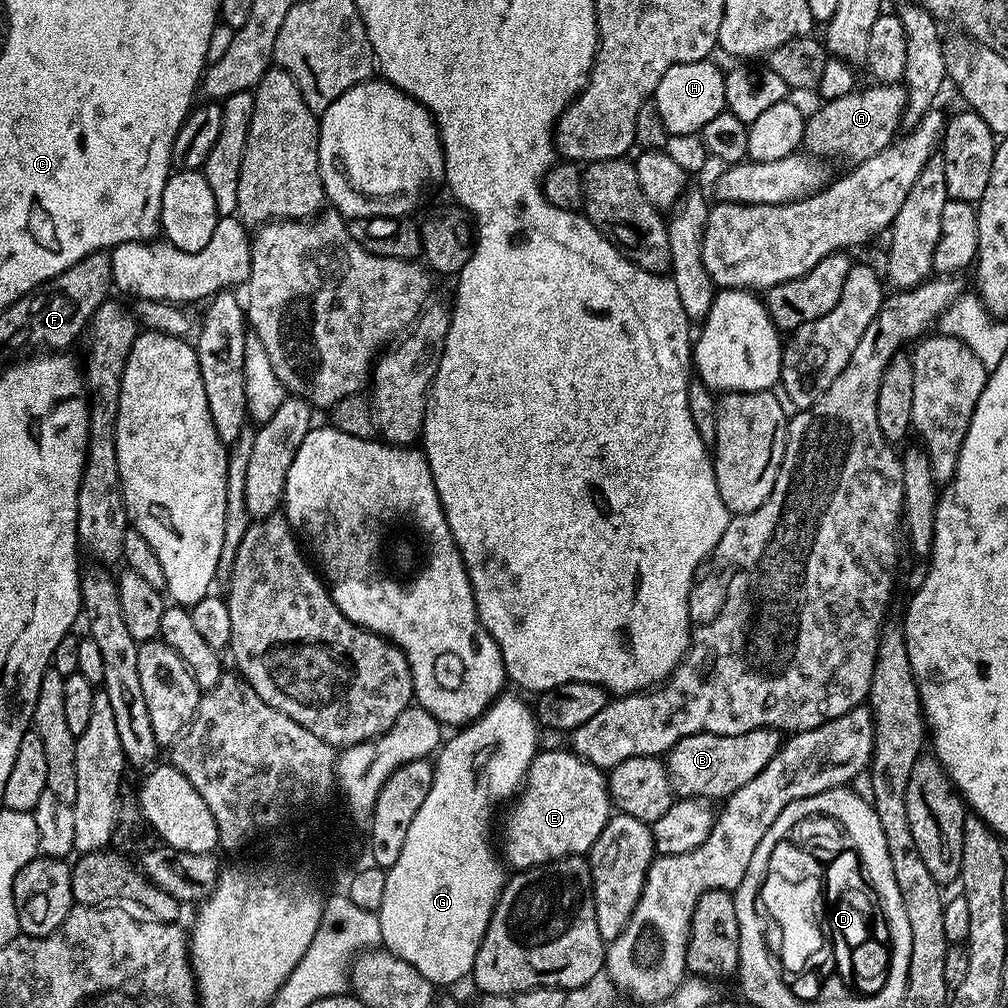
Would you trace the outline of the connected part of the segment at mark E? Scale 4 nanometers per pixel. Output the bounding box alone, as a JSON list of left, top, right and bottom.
[498,750,614,870]

